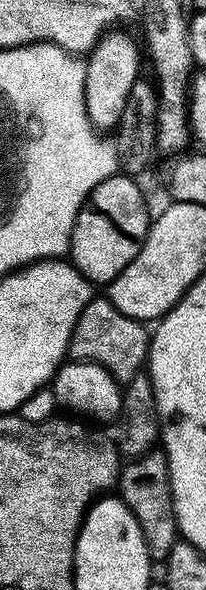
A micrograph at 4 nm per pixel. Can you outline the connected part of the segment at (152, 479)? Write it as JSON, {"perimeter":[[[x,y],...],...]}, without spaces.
{"perimeter":[[[154,448],[136,461],[130,461],[122,469],[119,497],[131,508],[135,520],[139,520],[139,528],[143,528],[143,536],[147,540],[150,558],[168,559],[179,540],[179,531],[173,485],[169,475],[169,457],[165,455],[164,449]]]}

